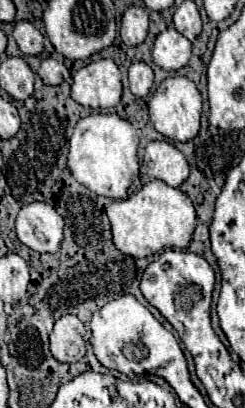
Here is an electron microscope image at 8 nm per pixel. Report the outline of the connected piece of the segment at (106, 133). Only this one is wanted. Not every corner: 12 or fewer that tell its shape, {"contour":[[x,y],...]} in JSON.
{"contour":[[91,113],[69,139],[89,191],[127,199],[139,177],[137,129]]}

